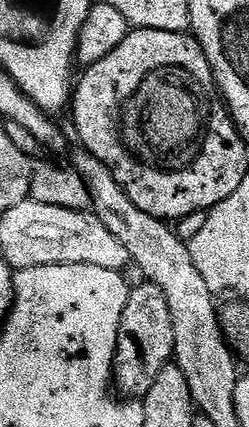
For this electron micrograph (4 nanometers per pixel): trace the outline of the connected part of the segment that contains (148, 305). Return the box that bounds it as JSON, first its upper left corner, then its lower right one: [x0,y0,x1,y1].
[115,283,175,399]

